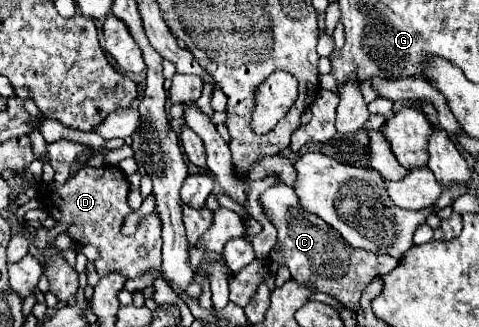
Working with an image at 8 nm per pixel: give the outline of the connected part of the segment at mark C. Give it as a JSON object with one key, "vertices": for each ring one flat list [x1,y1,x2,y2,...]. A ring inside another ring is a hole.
{"vertices":[[275,185,261,195,265,215,273,221,279,231,279,251,269,253,269,261,275,265,285,265,291,277,301,285,313,285,313,289,327,293,345,307,357,311,359,297,363,289,371,283,375,275,387,275,397,267,397,259,389,255,377,255,365,249,355,249,345,243,337,231,333,231,323,219,309,215,289,185]]}

